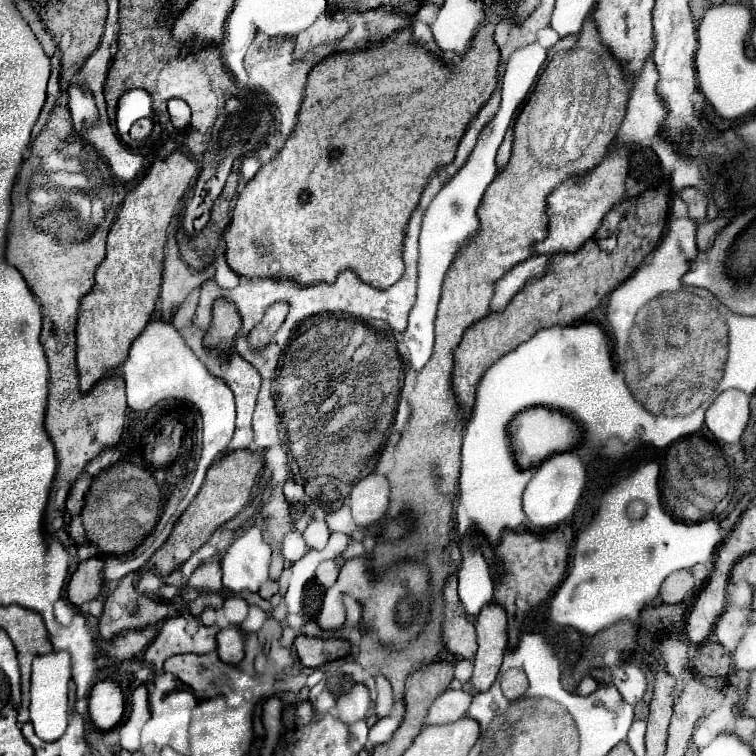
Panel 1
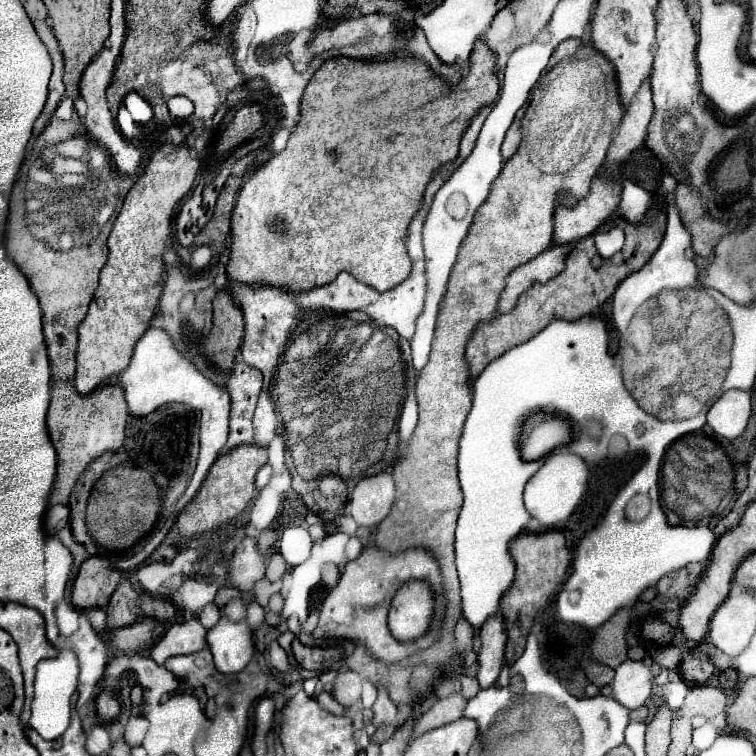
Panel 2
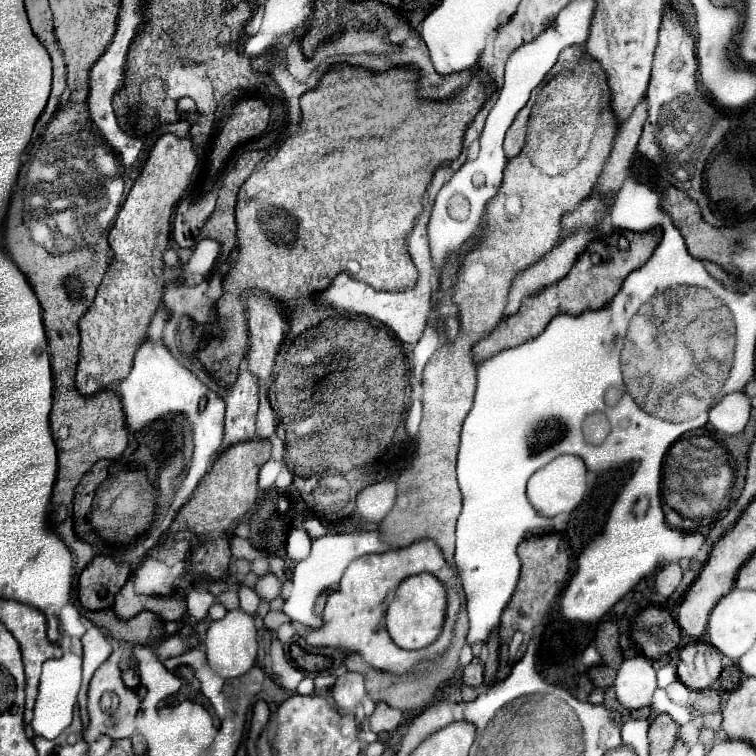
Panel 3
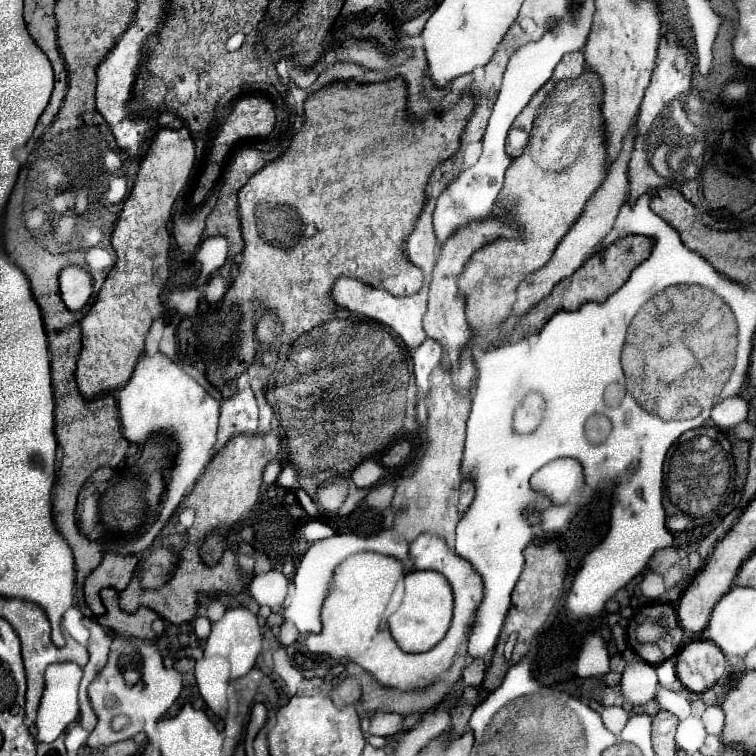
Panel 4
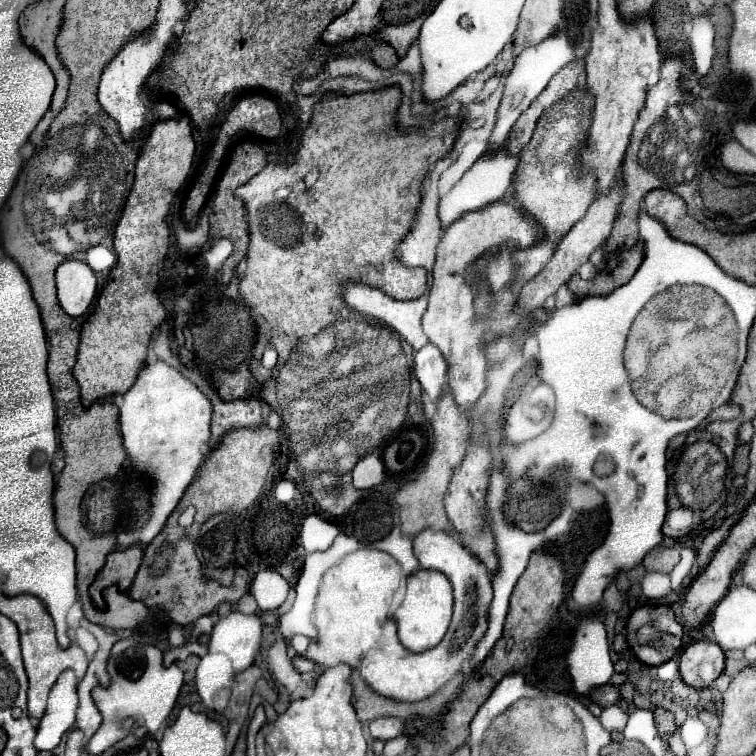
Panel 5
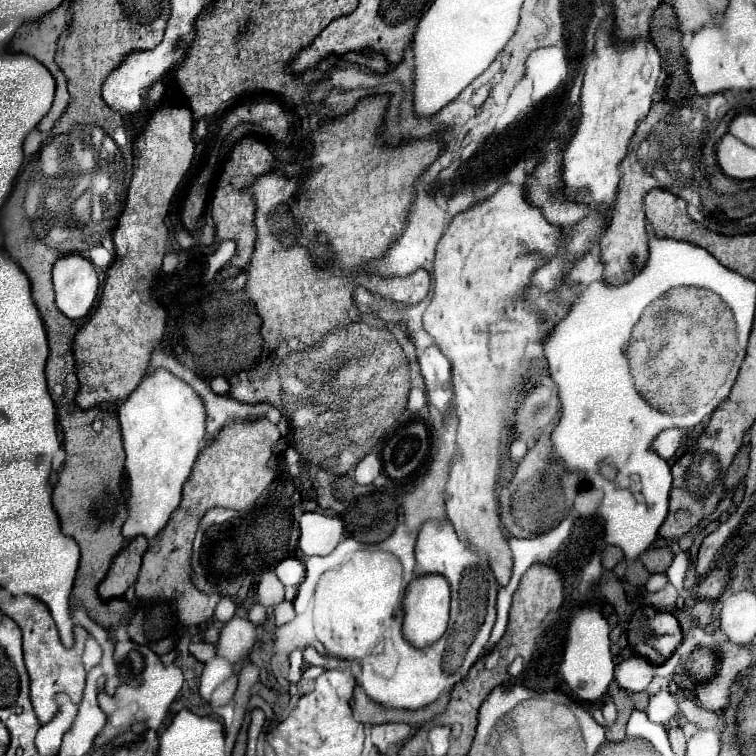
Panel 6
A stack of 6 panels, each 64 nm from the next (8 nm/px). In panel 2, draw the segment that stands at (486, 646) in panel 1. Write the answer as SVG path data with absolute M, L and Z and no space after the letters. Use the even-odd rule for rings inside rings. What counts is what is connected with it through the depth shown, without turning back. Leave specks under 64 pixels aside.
M490 618L482 630L482 650L478 654L478 682L482 688L492 686L498 679L502 660L504 660L504 644L506 644L506 634L502 626L502 618Z

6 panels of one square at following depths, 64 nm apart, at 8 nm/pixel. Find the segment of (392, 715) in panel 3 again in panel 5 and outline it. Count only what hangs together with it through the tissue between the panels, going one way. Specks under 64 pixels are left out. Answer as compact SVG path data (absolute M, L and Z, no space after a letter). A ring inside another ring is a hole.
M378 718L370 722L370 734L374 740L388 742L392 738L402 736L404 732L404 722L400 718Z

